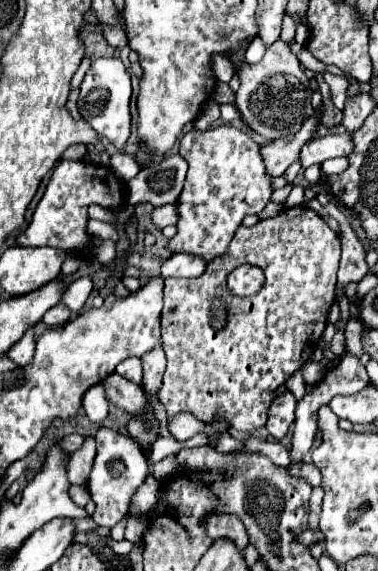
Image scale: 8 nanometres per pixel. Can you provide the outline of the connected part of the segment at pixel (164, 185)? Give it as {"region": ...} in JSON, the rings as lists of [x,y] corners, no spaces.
{"region":[[[179,153],[167,155],[165,159],[155,161],[151,167],[141,169],[139,175],[129,181],[129,203],[137,205],[145,201],[153,207],[177,203],[187,169],[189,165]]]}

